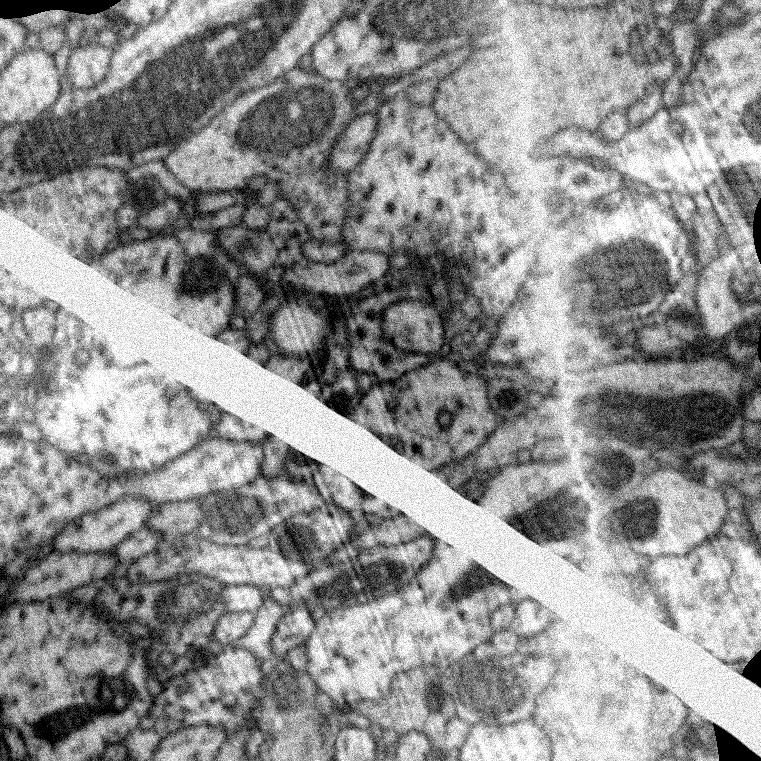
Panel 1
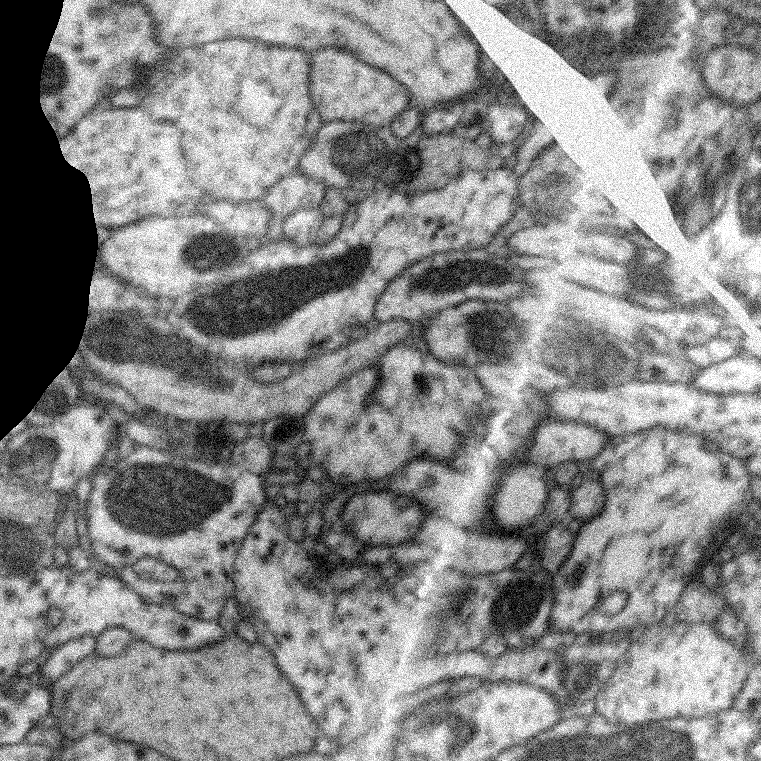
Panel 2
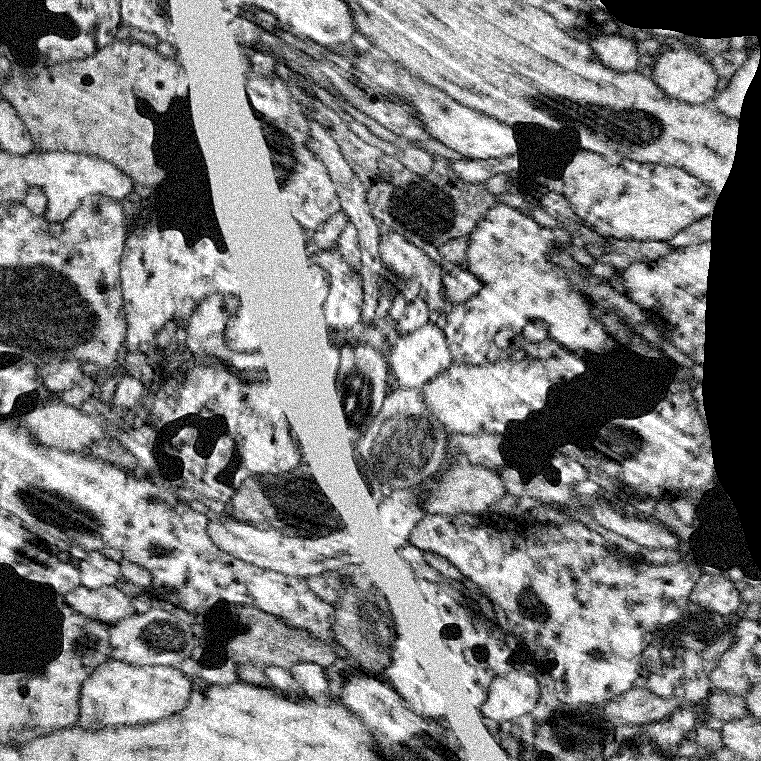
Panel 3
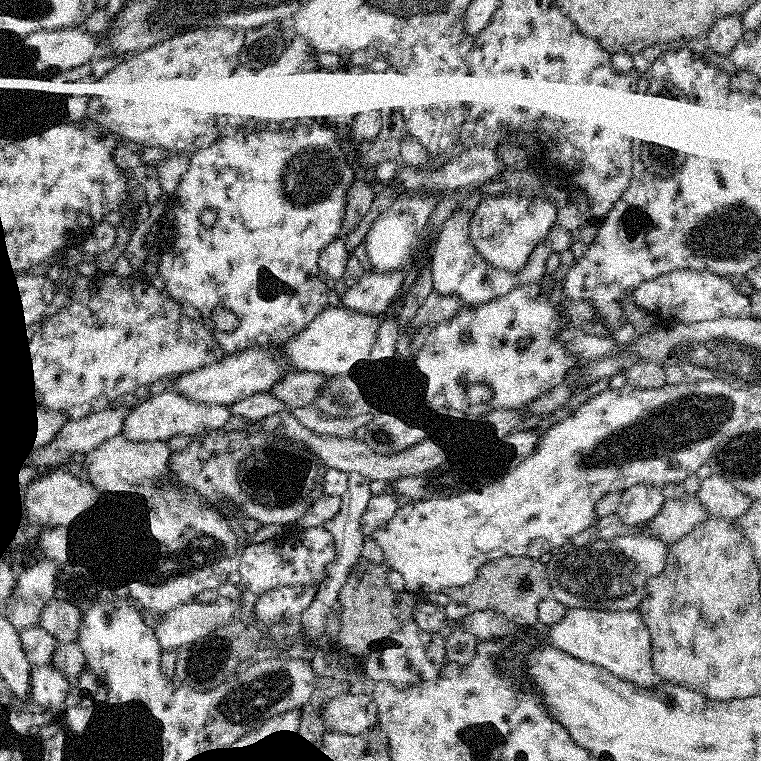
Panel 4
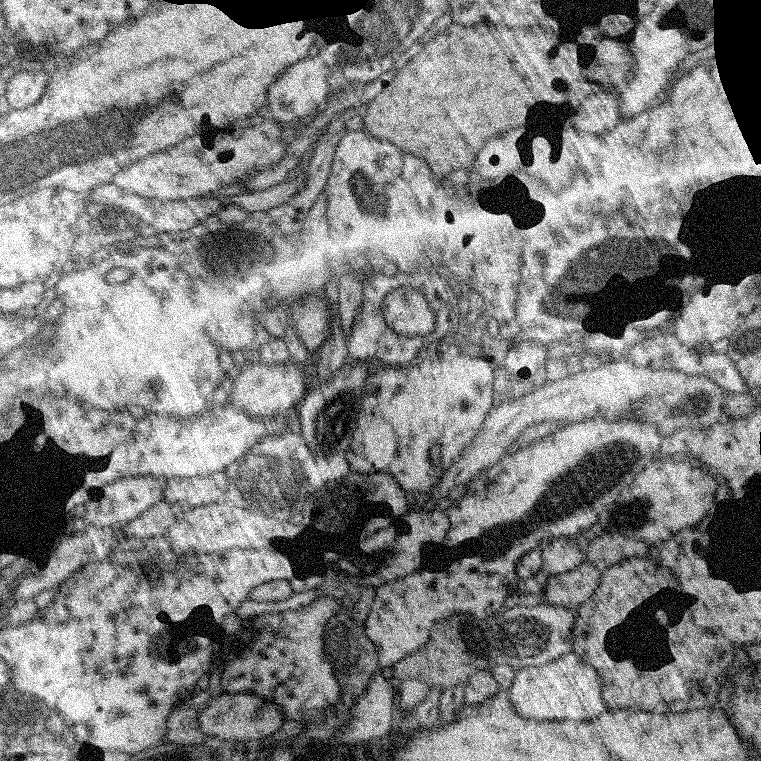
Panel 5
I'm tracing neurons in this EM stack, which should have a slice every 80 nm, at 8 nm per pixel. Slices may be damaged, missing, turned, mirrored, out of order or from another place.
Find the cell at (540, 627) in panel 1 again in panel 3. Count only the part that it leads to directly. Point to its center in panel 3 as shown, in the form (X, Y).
(97, 572)

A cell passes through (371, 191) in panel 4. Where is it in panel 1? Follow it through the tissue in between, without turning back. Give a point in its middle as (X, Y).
(251, 295)

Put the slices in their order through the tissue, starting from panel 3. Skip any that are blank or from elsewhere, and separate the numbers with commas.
3, 5, 2, 1, 4

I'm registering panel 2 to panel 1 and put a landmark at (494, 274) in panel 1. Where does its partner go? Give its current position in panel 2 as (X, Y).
(268, 561)

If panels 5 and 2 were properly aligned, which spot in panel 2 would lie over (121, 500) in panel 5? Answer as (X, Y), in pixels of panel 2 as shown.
(754, 372)

